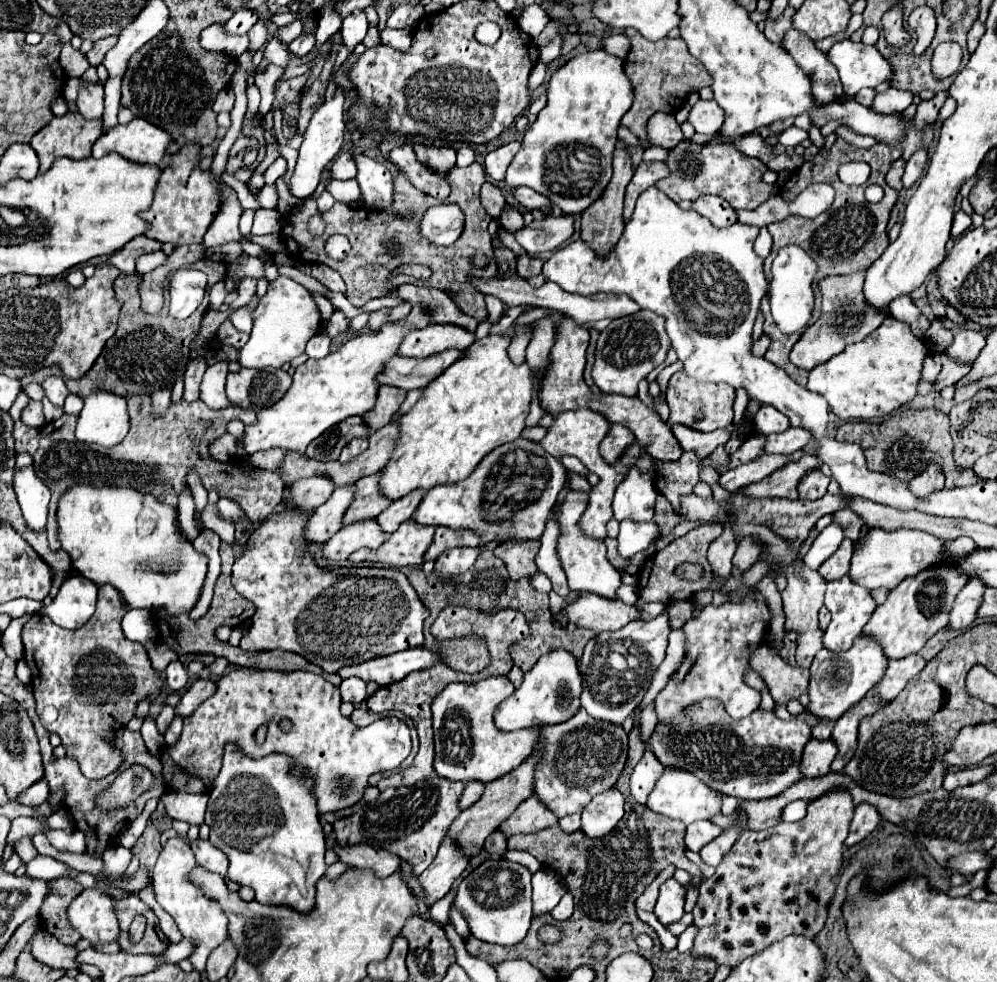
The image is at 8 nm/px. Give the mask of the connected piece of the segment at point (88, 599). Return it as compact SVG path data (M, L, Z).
M69 576L55 600L45 606L43 614L49 616L57 626L75 630L81 628L95 612L97 586L83 576Z

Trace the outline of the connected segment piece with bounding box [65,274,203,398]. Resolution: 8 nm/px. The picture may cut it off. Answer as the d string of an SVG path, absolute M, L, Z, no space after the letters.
M121 274L115 280L115 294L121 300L119 328L115 336L107 340L101 356L95 360L91 370L81 380L65 378L65 384L67 382L79 384L77 396L87 398L97 390L109 390L119 396L153 394L155 390L173 386L175 380L183 376L189 364L189 344L195 338L195 332L199 330L203 310L199 308L199 312L193 312L193 316L189 316L187 320L175 320L167 312L159 312L155 316L145 314L139 308L139 292L137 292L139 280L141 280L141 274L135 274L135 276Z

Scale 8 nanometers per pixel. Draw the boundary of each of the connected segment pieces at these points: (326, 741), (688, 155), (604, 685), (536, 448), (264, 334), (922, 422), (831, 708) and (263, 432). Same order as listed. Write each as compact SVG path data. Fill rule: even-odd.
M233 668L229 674L225 674L223 678L217 680L217 690L215 690L215 694L213 694L211 698L207 698L207 700L195 710L193 716L189 716L189 718L183 720L183 734L181 734L179 742L177 742L175 746L167 746L167 748L163 750L163 754L161 754L163 780L165 780L165 784L169 784L167 788L169 788L169 790L175 790L175 792L195 792L195 794L209 792L211 786L213 786L213 778L219 774L222 766L225 744L227 744L227 742L237 742L237 744L243 748L243 752L245 752L247 756L251 756L251 758L261 758L261 756L271 754L271 752L279 752L279 754L287 754L287 756L297 758L299 766L301 766L301 768L307 768L307 770L315 776L315 798L317 798L317 808L319 808L321 814L325 814L325 812L335 812L335 810L341 810L341 808L349 808L349 806L353 806L355 802L361 800L361 794L363 794L363 790L367 788L367 784L369 784L367 780L369 780L371 774L375 774L375 772L385 772L385 770L395 770L395 768L407 758L407 754L411 752L411 738L409 738L409 728L407 728L399 718L387 716L387 718L381 718L381 720L377 720L377 722L373 722L373 724L369 724L369 726L365 726L365 728L357 728L357 726L353 726L353 722L351 722L349 718L341 716L339 706L341 706L339 688L335 688L333 684L329 684L323 676L317 676L317 674L311 674L311 672L301 672L301 670L297 670L297 672L269 672L269 670L265 670L265 672L263 672L263 670L249 670L249 668ZM281 720L289 720L289 722L291 722L291 730L283 730L283 728L281 728ZM261 724L267 726L267 738L265 738L263 744L257 744L257 742L255 742L255 732L257 732L257 728L259 728Z
M683 140L677 148L673 148L669 152L665 164L669 166L671 176L659 180L655 186L675 202L697 200L699 196L713 194L713 196L727 200L735 210L737 208L755 210L775 190L773 184L761 182L761 176L765 174L767 166L757 158L741 154L731 144L715 142L709 146L703 146L703 144L691 144L691 142Z
M663 612L653 620L635 620L617 632L601 632L595 640L591 640L585 646L583 660L579 662L579 672L583 678L581 706L593 718L621 726L621 722L631 716L643 700L655 668L663 662L669 632L667 612Z
M517 438L489 452L463 482L437 486L425 492L413 520L421 526L473 530L481 538L477 548L489 542L539 540L553 502L557 502L557 494L567 482L565 472L565 466L549 456L537 442Z
M279 276L277 280L269 282L267 294L259 300L251 338L239 350L237 362L243 368L267 368L267 366L281 368L285 362L291 362L293 358L305 352L305 344L315 334L319 324L321 324L321 314L309 290L293 282L291 278Z
M923 408L923 410L903 410L897 416L891 416L881 424L867 424L867 422L847 422L843 424L835 438L839 442L855 442L863 448L863 454L867 458L869 470L885 470L885 474L891 474L903 482L909 482L929 462L939 462L943 466L945 478L947 478L947 488L955 486L969 486L975 482L981 482L971 468L959 470L959 466L953 462L953 442L949 436L949 416L937 408Z
M859 636L849 650L839 654L829 652L825 648L819 650L809 668L811 678L809 678L807 712L819 720L835 722L837 718L841 718L845 710L855 706L879 682L879 678L885 674L885 668L887 668L887 658L883 656L881 646L865 636Z
M413 306L407 322L387 324L377 334L363 334L347 340L337 352L329 354L323 360L307 360L293 374L293 384L285 398L275 402L273 406L261 410L257 414L257 422L245 426L245 434L241 438L243 450L251 456L261 450L281 448L285 452L303 454L311 440L321 436L333 424L349 416L363 416L369 412L377 398L377 382L375 374L383 370L385 360L397 354L399 344L407 336L411 328L429 326L429 314L421 306Z

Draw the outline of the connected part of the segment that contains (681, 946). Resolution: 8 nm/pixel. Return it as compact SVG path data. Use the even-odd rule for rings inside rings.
M689 926L681 936L679 936L679 944L677 944L677 950L679 952L687 952L691 946L693 946L693 940L695 940L695 934L697 934L697 930L695 930L695 926Z

